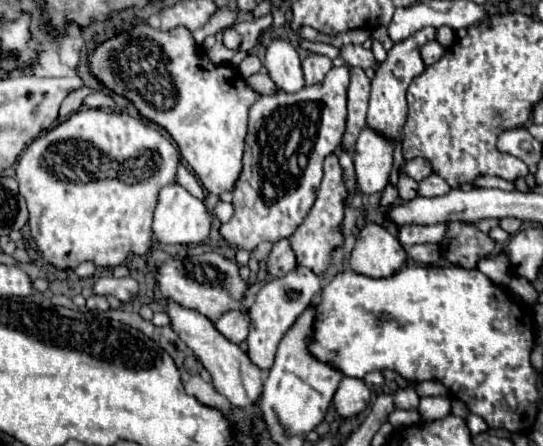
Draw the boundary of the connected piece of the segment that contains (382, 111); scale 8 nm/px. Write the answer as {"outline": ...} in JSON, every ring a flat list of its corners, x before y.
{"outline":[[423,27,421,31,417,31,415,35,411,35,409,39,393,45,393,49,387,53,387,61,379,65,375,79,373,79,373,89,371,89,371,99,369,99,369,111,367,111,367,127,377,131,379,135,383,135,385,139,397,139,405,121,407,121,407,101,405,101,405,91,409,87,409,83,421,75,425,71,425,63,417,51,417,41,419,41,419,49,435,39,435,27]]}

